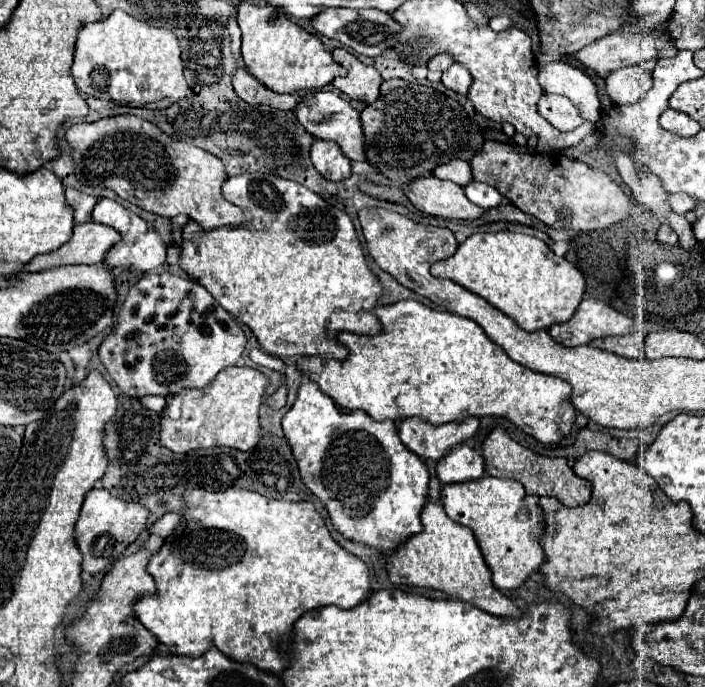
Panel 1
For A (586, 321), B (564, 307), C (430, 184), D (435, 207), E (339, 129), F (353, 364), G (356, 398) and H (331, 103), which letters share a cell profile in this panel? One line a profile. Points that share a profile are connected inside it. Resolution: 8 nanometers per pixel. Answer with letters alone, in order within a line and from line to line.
A
B
C D
E H
F G

